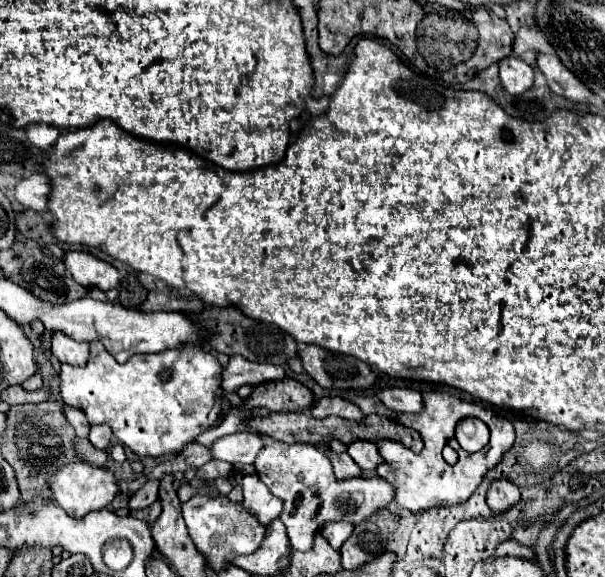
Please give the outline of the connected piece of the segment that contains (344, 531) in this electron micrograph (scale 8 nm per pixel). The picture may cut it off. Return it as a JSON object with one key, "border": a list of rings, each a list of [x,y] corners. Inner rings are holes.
{"border":[[[331,522],[331,524],[323,524],[321,528],[321,536],[335,548],[339,550],[343,540],[347,540],[351,536],[353,526],[351,524],[343,524],[343,522]]]}

